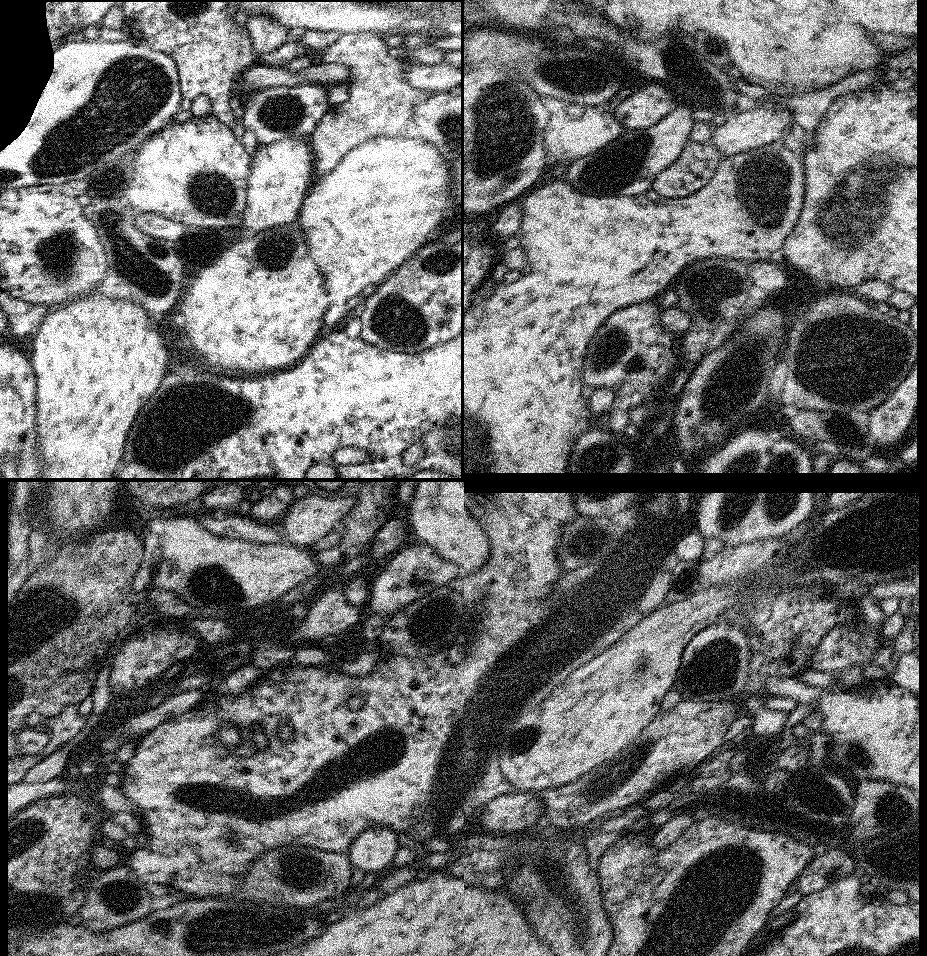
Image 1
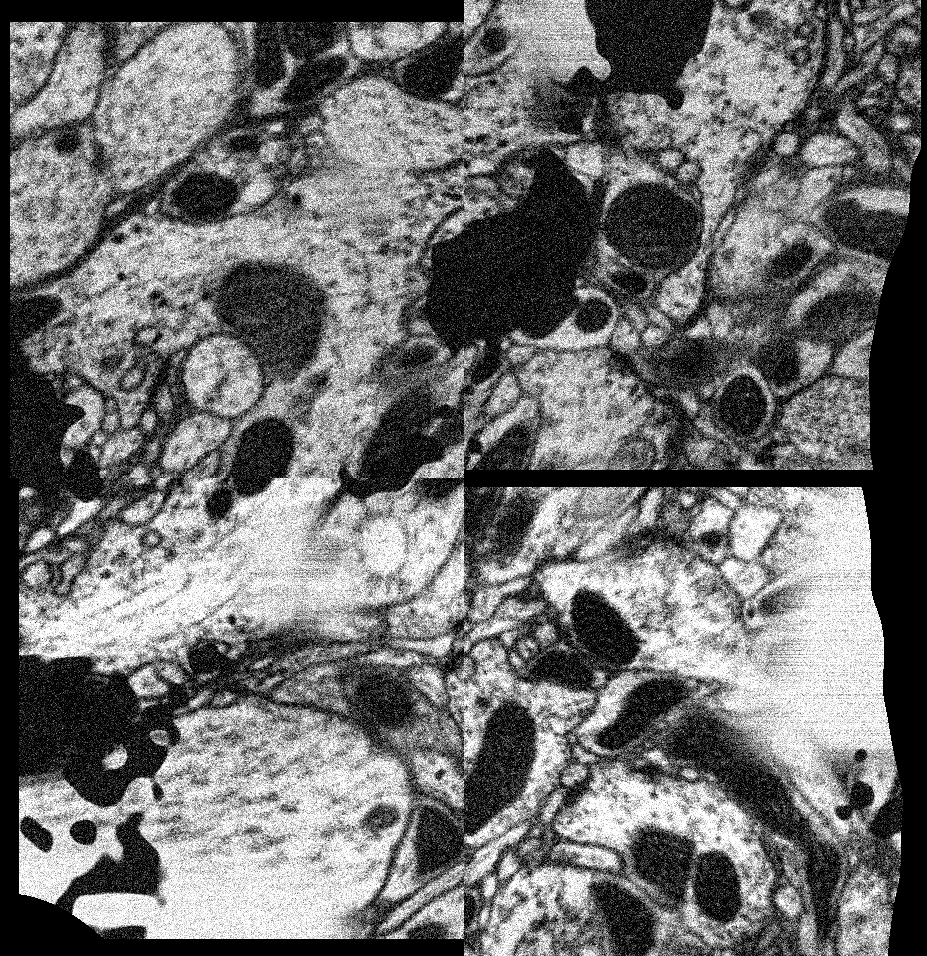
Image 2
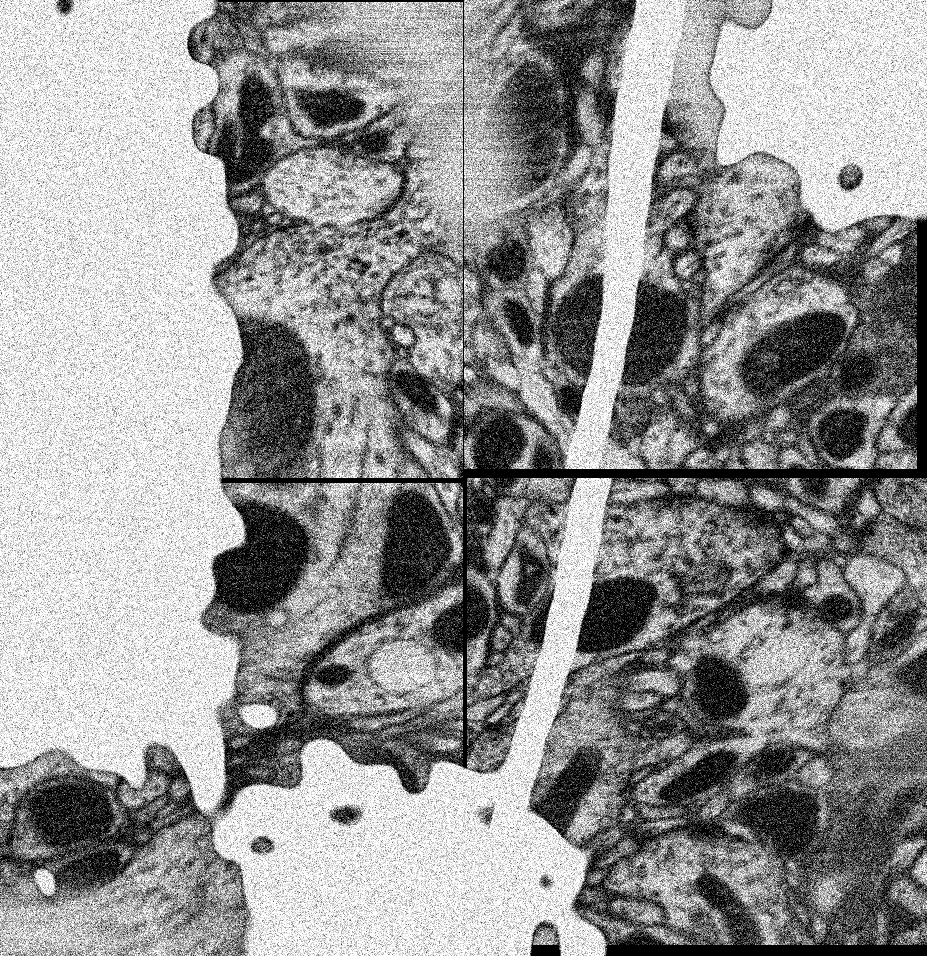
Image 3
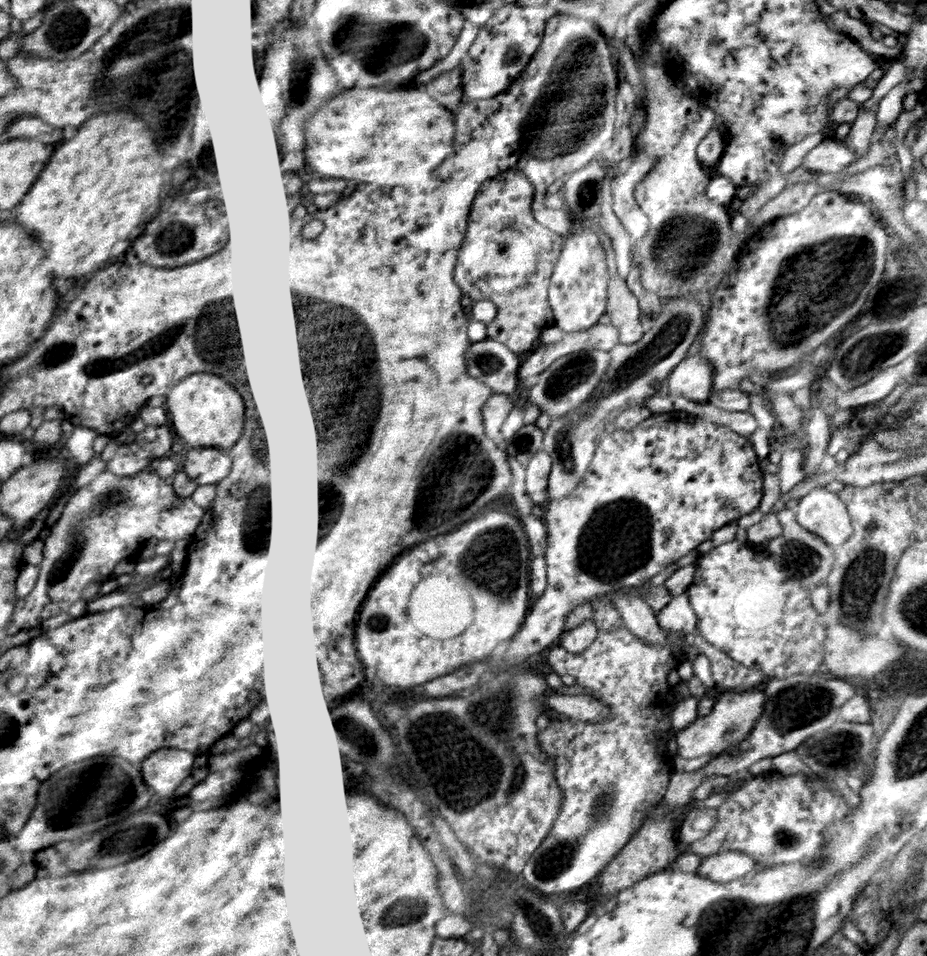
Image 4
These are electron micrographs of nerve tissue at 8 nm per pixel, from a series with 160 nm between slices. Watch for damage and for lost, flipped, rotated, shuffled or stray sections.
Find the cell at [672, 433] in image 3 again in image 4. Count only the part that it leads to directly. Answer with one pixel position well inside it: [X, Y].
[695, 378]

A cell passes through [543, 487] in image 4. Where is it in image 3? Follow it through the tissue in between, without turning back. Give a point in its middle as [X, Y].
[508, 513]

